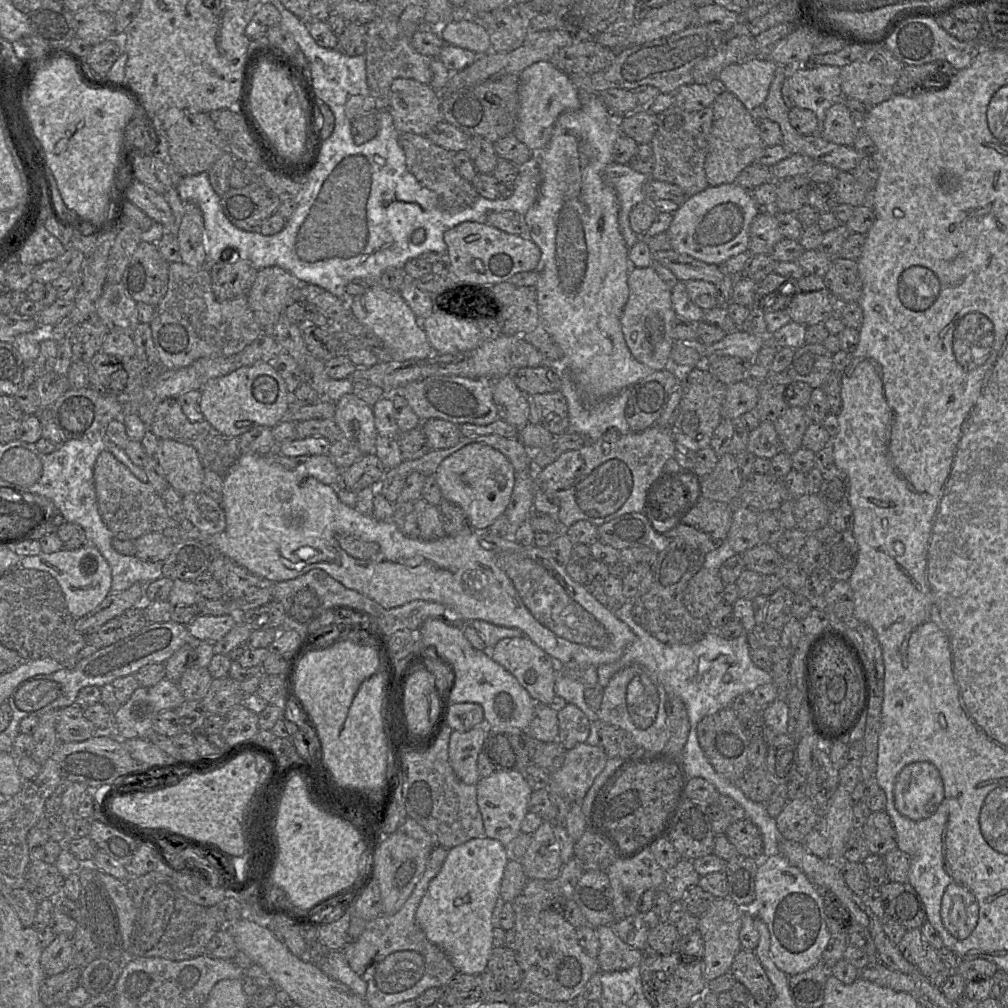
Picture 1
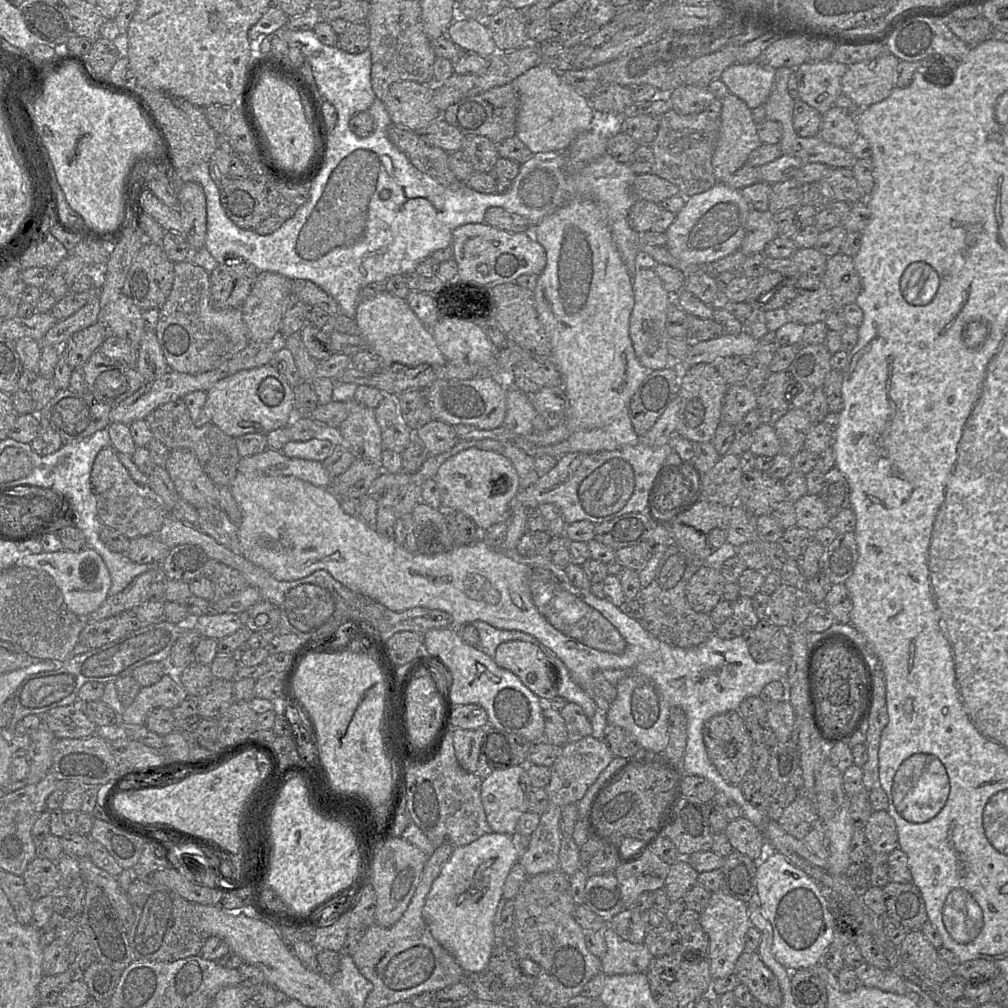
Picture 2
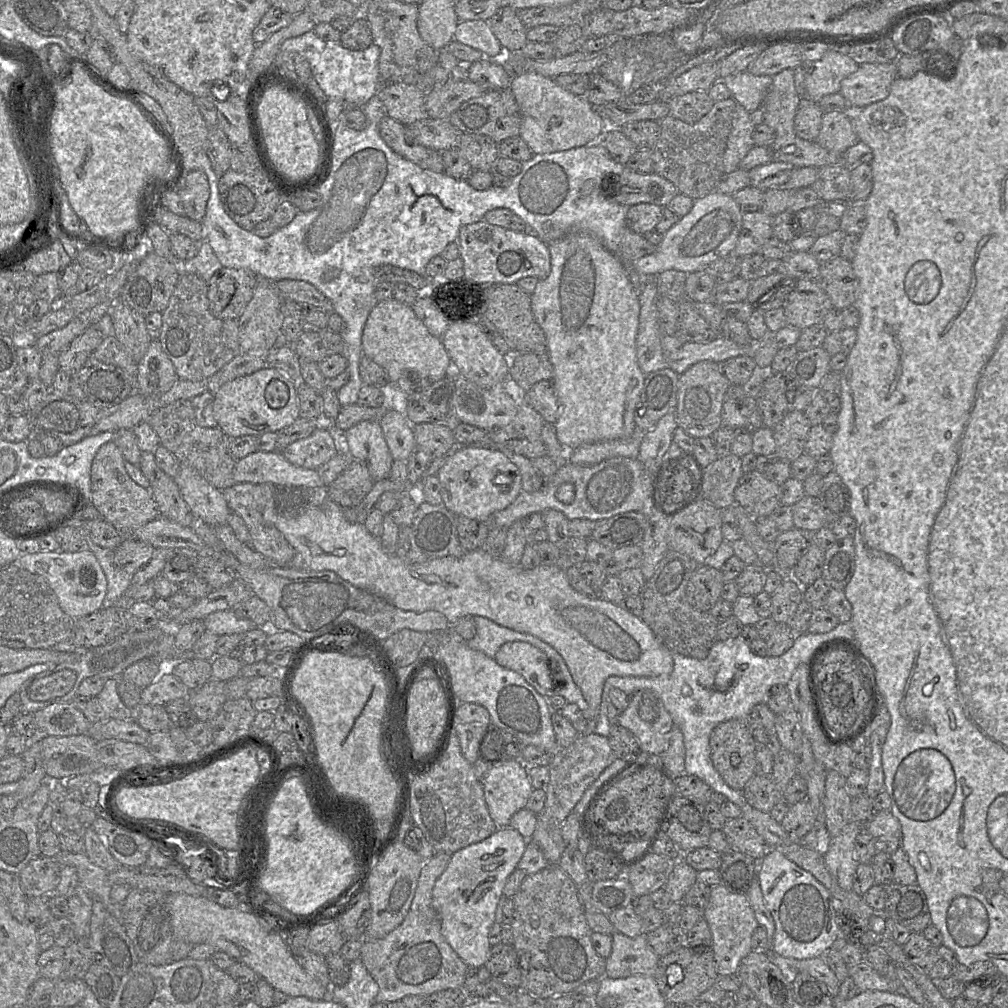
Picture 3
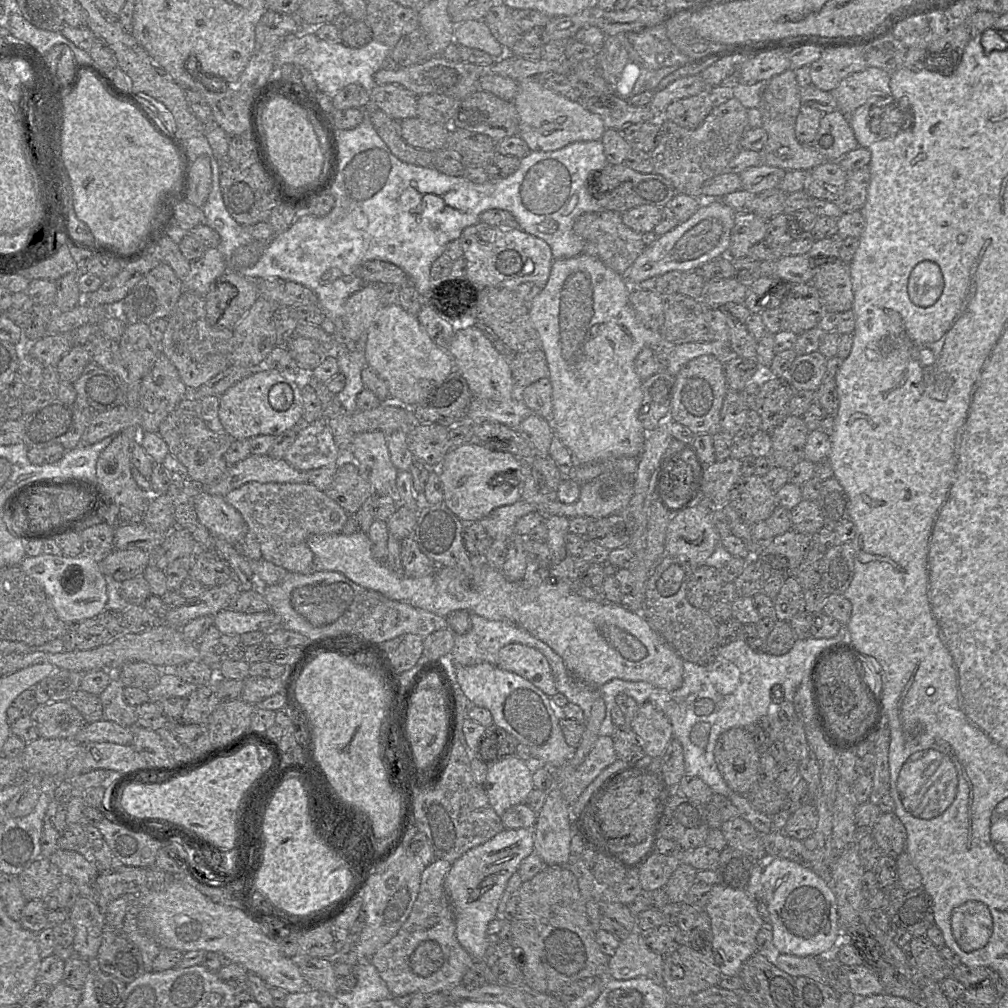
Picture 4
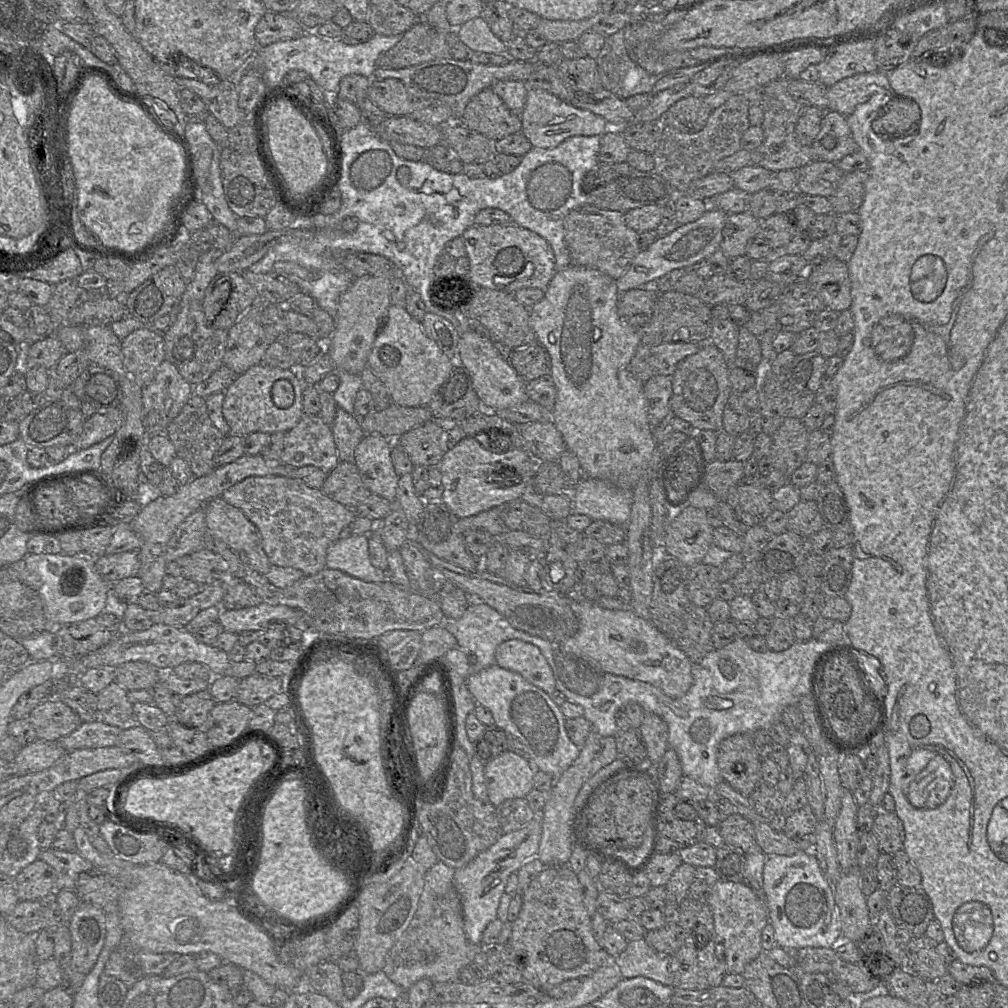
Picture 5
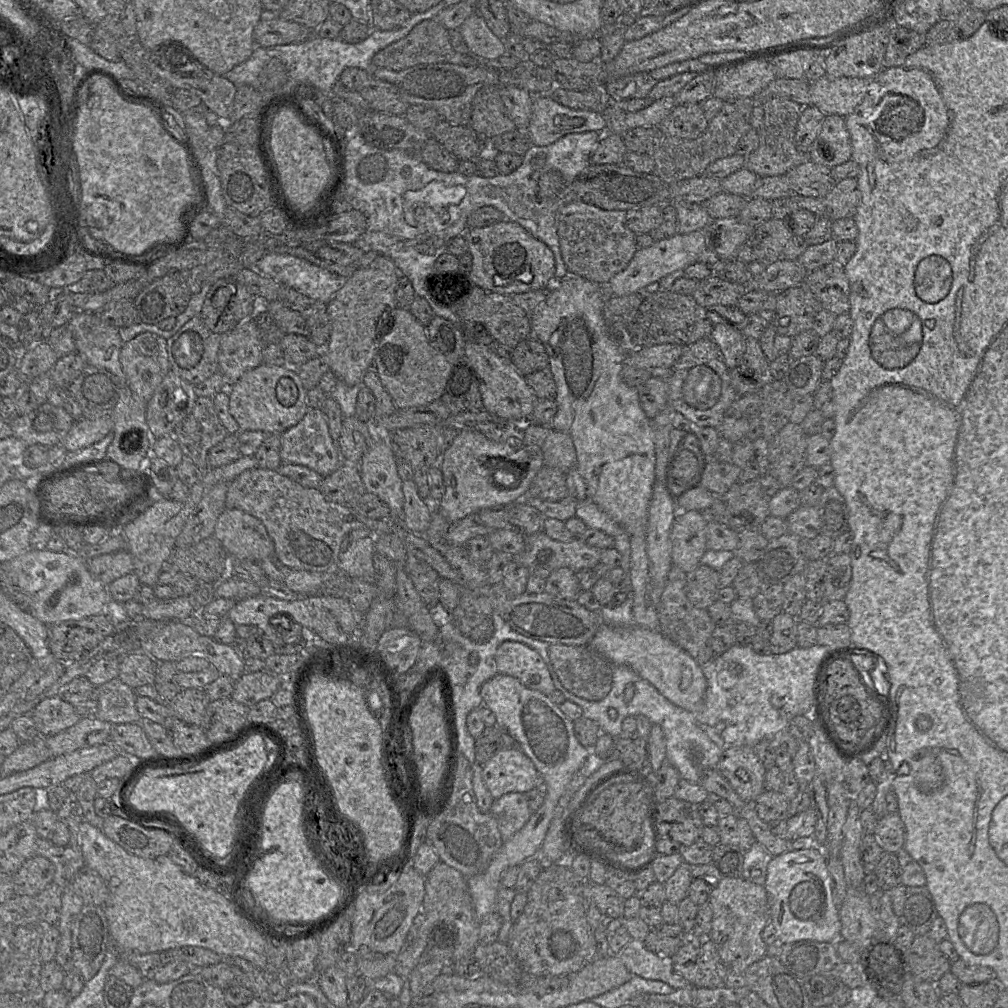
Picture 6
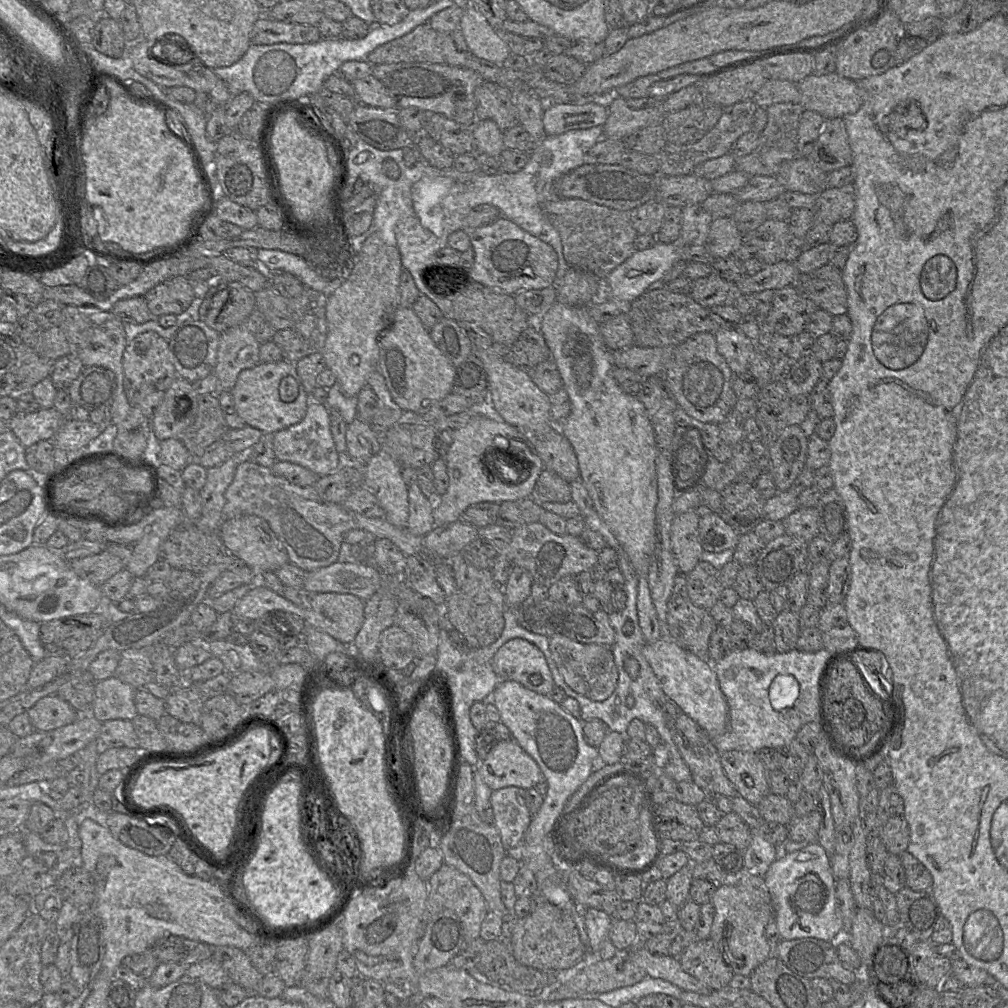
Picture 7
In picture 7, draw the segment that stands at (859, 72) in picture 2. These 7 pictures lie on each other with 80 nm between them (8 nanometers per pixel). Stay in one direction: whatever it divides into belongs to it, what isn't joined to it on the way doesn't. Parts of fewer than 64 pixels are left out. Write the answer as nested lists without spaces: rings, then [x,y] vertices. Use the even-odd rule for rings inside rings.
[[[836,71],[826,75],[811,73],[797,85],[803,109],[815,111],[825,119],[844,118],[855,113],[862,104],[857,82]]]

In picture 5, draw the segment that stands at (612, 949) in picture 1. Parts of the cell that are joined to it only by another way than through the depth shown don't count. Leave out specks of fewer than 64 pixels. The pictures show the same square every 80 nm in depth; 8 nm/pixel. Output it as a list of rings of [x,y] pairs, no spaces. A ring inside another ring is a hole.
[[[644,940],[629,941],[618,956],[612,957],[624,979],[643,976],[666,986],[674,986],[670,957],[654,951]]]

